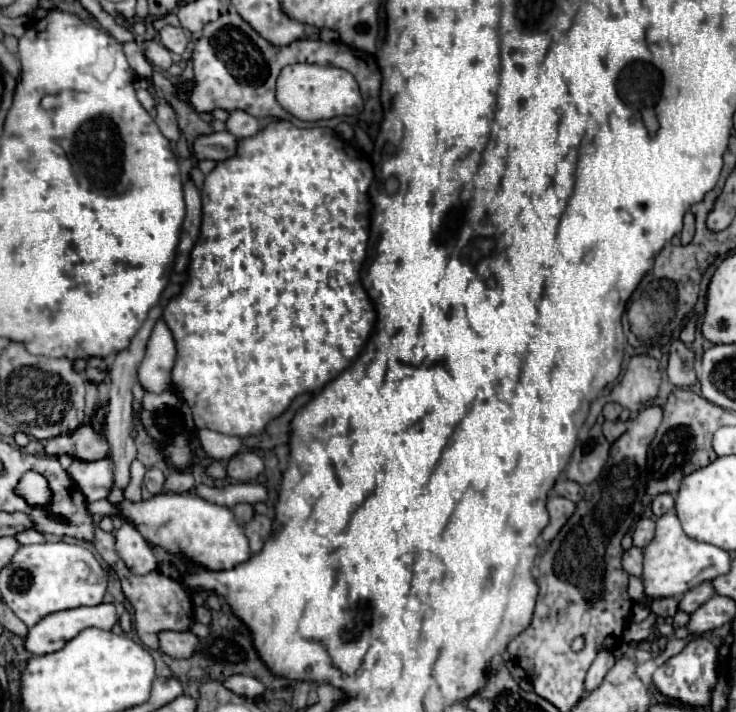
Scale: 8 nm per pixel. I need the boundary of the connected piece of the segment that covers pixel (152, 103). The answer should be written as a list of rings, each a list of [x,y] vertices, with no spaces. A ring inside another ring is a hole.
[[[138,90],[138,100],[148,110],[148,114],[154,118],[156,116],[156,100],[154,100],[154,96],[148,90]]]

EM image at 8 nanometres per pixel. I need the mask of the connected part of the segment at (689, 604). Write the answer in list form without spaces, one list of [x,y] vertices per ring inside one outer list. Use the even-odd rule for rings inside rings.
[[[702,582],[698,588],[692,588],[688,590],[682,598],[680,598],[680,610],[682,612],[696,612],[706,600],[710,600],[710,596],[714,596],[714,588],[712,588],[712,582]]]

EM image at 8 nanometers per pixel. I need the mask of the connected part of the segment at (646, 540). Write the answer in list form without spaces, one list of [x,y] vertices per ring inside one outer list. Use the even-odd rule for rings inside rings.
[[[648,518],[640,520],[640,522],[636,524],[634,536],[632,536],[634,546],[644,548],[644,546],[648,546],[648,544],[650,544],[650,540],[652,540],[652,538],[654,538],[654,520],[648,520]]]

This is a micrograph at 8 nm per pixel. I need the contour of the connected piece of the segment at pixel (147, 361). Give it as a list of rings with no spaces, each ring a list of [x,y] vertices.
[[[158,320],[146,348],[146,356],[140,364],[138,378],[144,390],[160,394],[170,388],[170,372],[174,366],[176,344],[170,328],[164,320]]]

